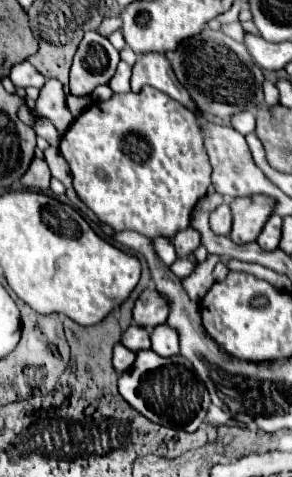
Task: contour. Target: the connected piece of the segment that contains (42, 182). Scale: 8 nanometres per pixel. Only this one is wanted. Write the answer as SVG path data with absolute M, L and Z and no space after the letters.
M34 157L34 163L26 171L26 175L20 179L20 183L24 187L36 189L36 191L46 191L50 187L50 169L48 169L46 161Z

